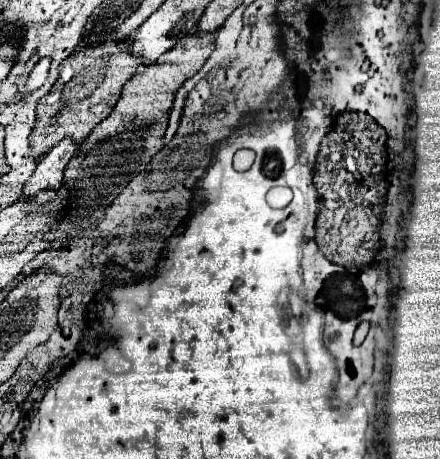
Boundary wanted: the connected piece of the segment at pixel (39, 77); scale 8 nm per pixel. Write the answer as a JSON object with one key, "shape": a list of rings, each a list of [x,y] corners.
{"shape":[[[40,58],[40,62],[34,66],[32,74],[28,76],[28,90],[30,90],[30,92],[38,90],[38,88],[46,82],[48,70],[50,70],[50,58]]]}

